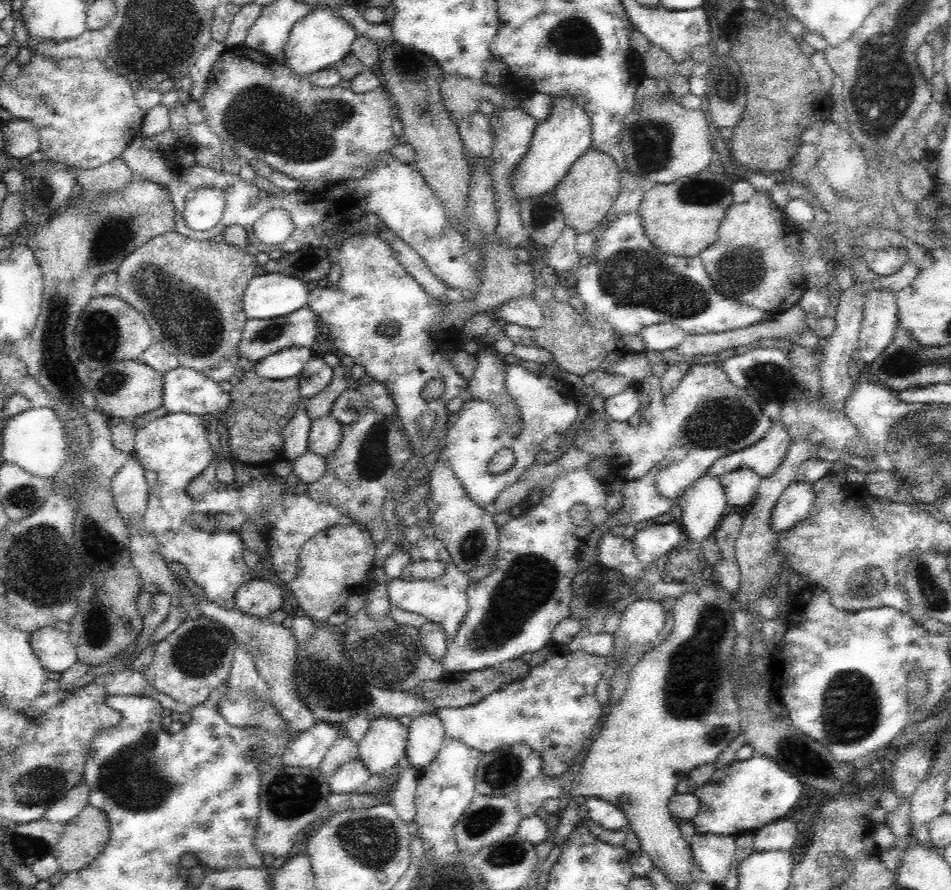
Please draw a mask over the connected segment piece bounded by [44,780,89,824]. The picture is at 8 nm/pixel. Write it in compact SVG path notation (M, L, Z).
M82 780L74 788L66 792L64 798L57 800L45 812L45 818L56 823L66 823L78 816L80 811L89 803L89 786Z

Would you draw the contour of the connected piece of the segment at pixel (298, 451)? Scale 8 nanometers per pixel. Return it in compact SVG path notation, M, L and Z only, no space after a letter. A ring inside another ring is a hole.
M300 409L282 428L283 451L289 462L307 453L311 424L308 413Z

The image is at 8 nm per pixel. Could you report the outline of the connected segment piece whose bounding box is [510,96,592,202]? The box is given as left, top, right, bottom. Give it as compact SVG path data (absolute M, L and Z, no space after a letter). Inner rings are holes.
M556 96L551 100L552 108L548 118L537 124L528 151L510 176L518 202L552 192L568 174L576 160L579 160L580 156L583 156L584 152L590 150L592 146L592 125L586 109L578 105L572 96L564 96L564 98Z

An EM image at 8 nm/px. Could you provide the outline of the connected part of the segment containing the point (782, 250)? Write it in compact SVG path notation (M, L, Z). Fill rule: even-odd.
M755 191L748 202L732 203L726 211L718 229L716 242L705 248L699 257L702 259L716 292L728 299L742 301L764 312L778 315L799 303L807 286L802 272L802 246L800 229L787 218L784 209L772 201L771 193Z

